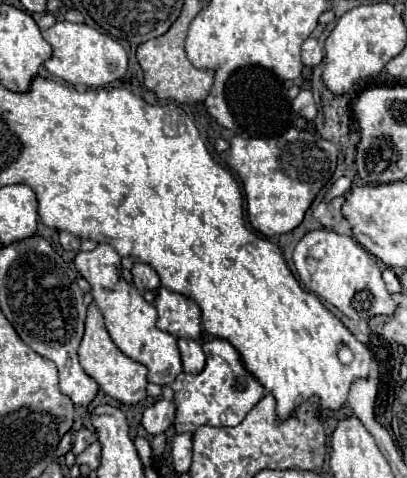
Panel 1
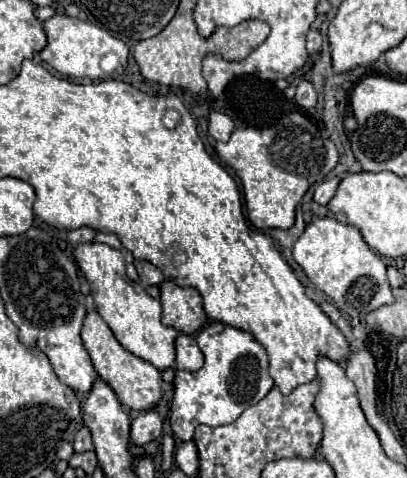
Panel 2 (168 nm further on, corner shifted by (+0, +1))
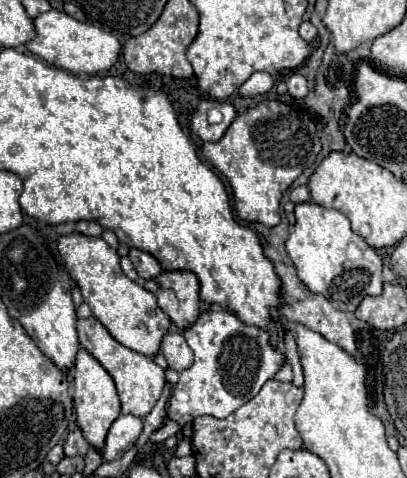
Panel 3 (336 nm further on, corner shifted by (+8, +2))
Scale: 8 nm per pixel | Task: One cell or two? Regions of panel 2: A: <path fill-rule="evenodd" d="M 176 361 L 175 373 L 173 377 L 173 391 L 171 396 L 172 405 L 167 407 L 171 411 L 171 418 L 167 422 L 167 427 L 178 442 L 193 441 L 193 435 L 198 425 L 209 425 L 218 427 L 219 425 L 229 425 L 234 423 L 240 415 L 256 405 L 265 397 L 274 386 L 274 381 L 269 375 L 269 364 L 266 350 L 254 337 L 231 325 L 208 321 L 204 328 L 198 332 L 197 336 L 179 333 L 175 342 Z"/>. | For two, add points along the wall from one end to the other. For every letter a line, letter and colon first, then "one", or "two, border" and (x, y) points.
A: two, border (195, 336), (196, 344), (204, 359), (202, 366), (192, 371), (185, 369), (175, 370)

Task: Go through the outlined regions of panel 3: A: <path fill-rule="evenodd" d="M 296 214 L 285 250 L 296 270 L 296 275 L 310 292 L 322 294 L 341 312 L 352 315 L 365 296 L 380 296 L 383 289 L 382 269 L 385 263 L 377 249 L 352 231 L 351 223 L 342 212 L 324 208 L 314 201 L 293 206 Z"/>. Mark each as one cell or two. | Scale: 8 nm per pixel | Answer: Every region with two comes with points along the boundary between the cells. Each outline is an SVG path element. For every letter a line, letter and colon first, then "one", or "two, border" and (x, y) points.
A: one

